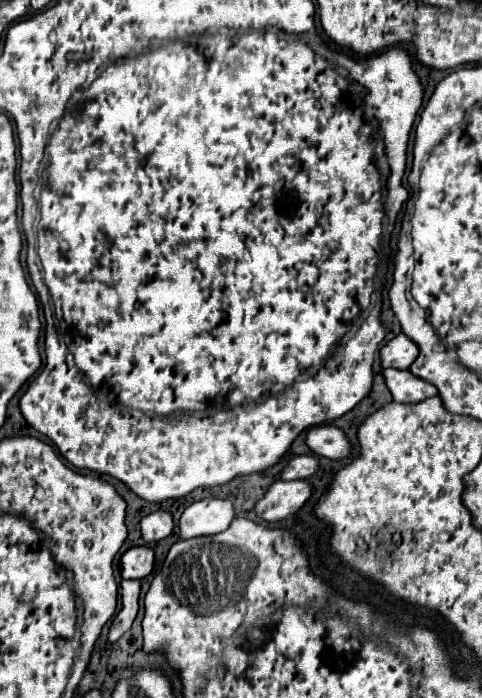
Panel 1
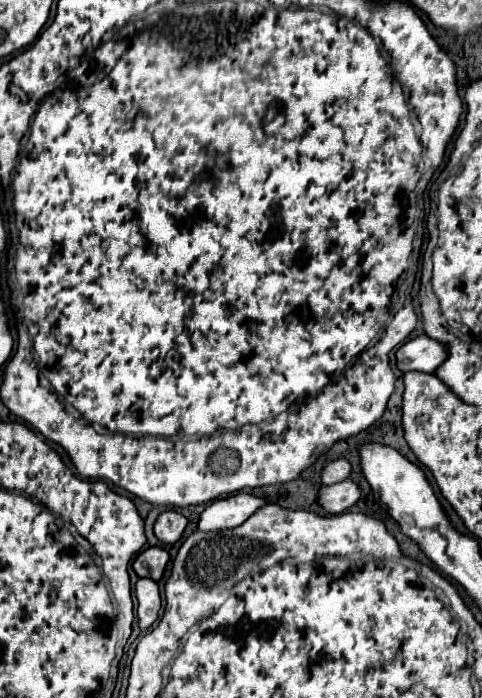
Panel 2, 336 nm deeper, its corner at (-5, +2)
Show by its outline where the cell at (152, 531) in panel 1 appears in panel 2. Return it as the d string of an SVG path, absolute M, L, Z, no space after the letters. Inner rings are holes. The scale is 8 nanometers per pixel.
M166 510L158 516L156 526L154 526L154 534L160 542L174 544L174 542L180 540L186 524L188 524L188 520L182 514L178 514L174 510Z

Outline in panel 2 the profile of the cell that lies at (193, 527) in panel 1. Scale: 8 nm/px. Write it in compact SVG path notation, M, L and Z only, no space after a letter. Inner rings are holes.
M238 492L228 498L214 500L200 514L198 528L204 532L222 530L222 528L236 528L236 526L244 524L262 504L264 504L262 498L246 494L246 492Z

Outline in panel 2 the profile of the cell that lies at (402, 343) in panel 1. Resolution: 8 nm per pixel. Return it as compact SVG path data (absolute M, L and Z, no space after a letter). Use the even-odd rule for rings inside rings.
M420 334L396 350L396 360L402 372L434 372L446 360L446 348L438 340Z

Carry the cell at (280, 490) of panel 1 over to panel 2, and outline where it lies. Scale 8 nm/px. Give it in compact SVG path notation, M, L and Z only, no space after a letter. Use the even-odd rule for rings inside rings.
M352 480L322 486L318 490L318 504L330 514L342 514L356 504L360 498L360 488Z

